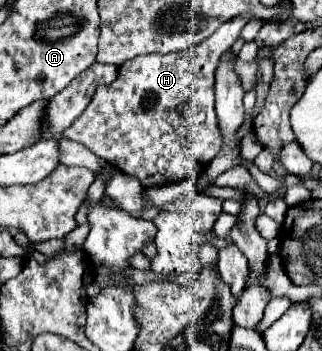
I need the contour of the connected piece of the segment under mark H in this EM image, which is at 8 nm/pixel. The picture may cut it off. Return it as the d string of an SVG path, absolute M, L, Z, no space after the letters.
M246 18L230 20L222 24L202 44L190 50L172 52L164 56L148 54L124 62L118 70L118 78L110 86L100 86L96 90L88 108L82 112L76 124L68 126L68 130L62 132L62 138L70 138L74 142L84 144L108 164L118 166L122 172L136 176L146 188L178 182L184 178L196 178L200 172L206 170L208 162L222 148L222 132L218 130L218 118L214 112L214 70L222 52L236 42L244 26Z

